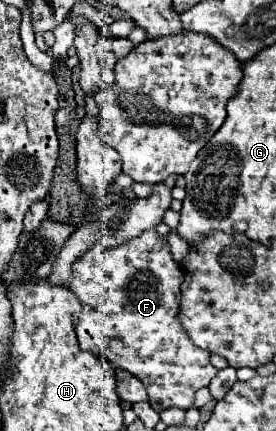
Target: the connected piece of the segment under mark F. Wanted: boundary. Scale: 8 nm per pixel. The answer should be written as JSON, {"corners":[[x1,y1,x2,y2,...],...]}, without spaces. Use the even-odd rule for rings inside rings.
{"corners":[[144,230,138,240,128,240,128,244,122,244,118,248,104,248,102,244,96,244,92,250,84,252,80,260,76,260,72,274,74,278,70,280,70,290,82,302,82,314,76,326,80,348,100,356,112,368,126,370,140,378,148,390,150,406,156,412,172,406,188,410,194,404,196,390,208,386,218,370,210,364,210,352,194,346,188,334,180,328,178,306,184,272,174,262,168,240,160,238,156,230]]}

